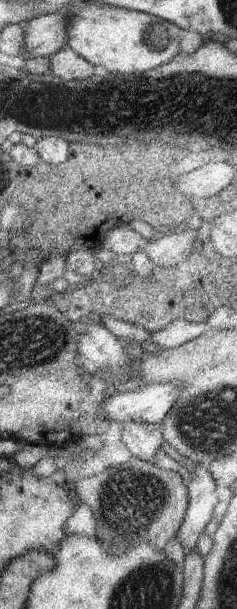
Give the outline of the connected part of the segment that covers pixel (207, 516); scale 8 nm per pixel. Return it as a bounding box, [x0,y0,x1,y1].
[176,464,219,554]

